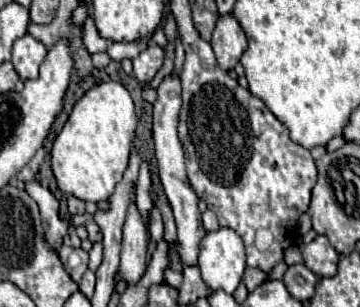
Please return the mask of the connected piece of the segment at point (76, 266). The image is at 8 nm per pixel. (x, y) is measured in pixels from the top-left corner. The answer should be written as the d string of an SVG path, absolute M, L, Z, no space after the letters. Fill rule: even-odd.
M62 245L62 249L60 249L60 261L62 261L66 273L68 273L76 283L80 283L82 275L84 275L86 269L88 269L88 253L82 251L82 249L72 249L72 247Z

